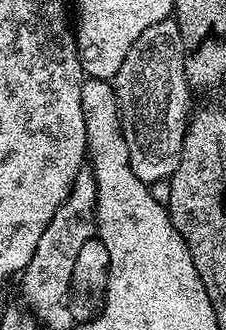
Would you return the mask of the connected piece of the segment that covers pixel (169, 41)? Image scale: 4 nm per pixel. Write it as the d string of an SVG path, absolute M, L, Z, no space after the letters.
M172 17L163 19L158 25L150 25L130 45L130 53L126 53L126 61L122 61L122 69L118 69L114 80L130 169L134 169L138 181L149 185L171 179L182 157L190 118L190 88L184 72L184 56L178 25Z

